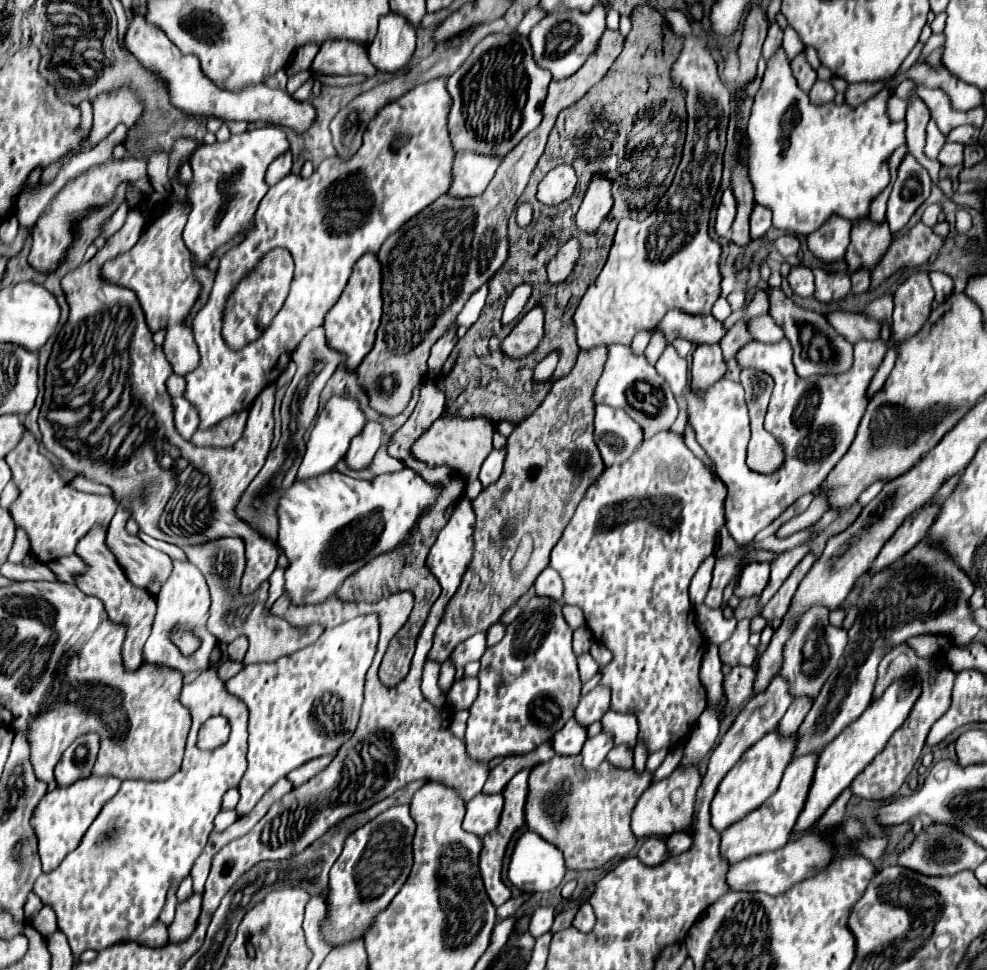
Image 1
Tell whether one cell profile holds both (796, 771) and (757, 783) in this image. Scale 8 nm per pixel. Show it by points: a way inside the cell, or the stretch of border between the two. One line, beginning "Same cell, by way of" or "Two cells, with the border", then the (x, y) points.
Two cells, with the border (727, 829), (729, 826), (739, 822), (739, 820), (742, 820), (749, 812), (759, 808), (769, 796), (772, 796), (777, 791), (784, 771), (794, 758)

